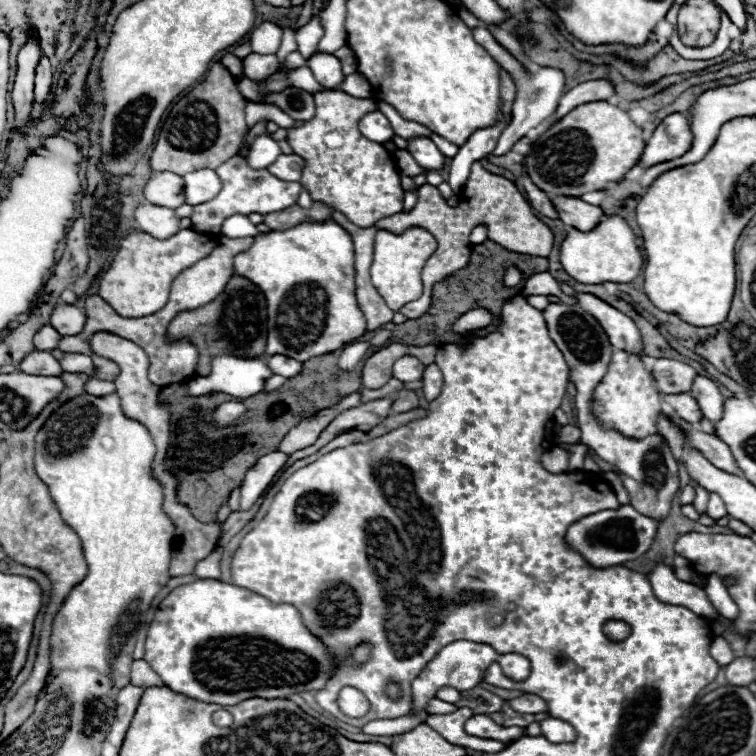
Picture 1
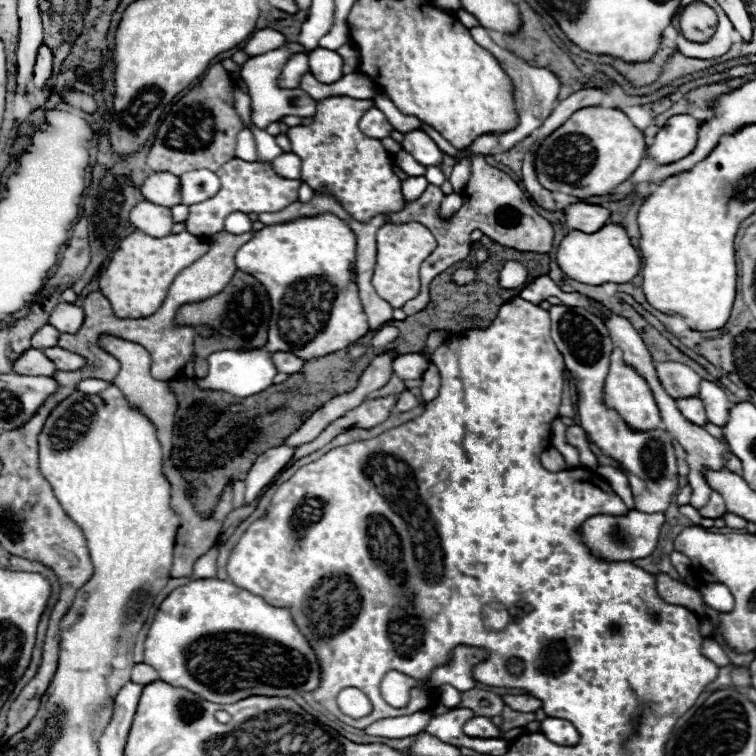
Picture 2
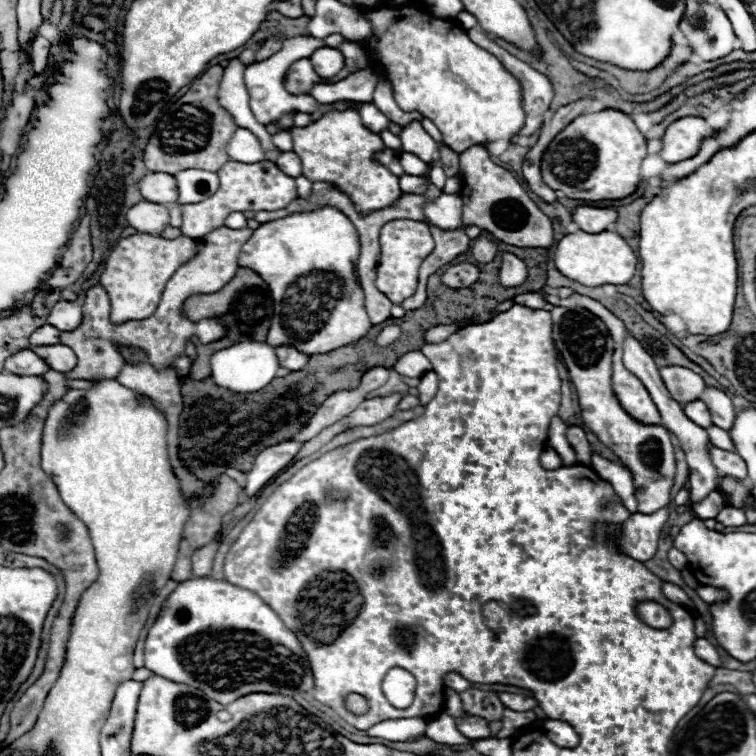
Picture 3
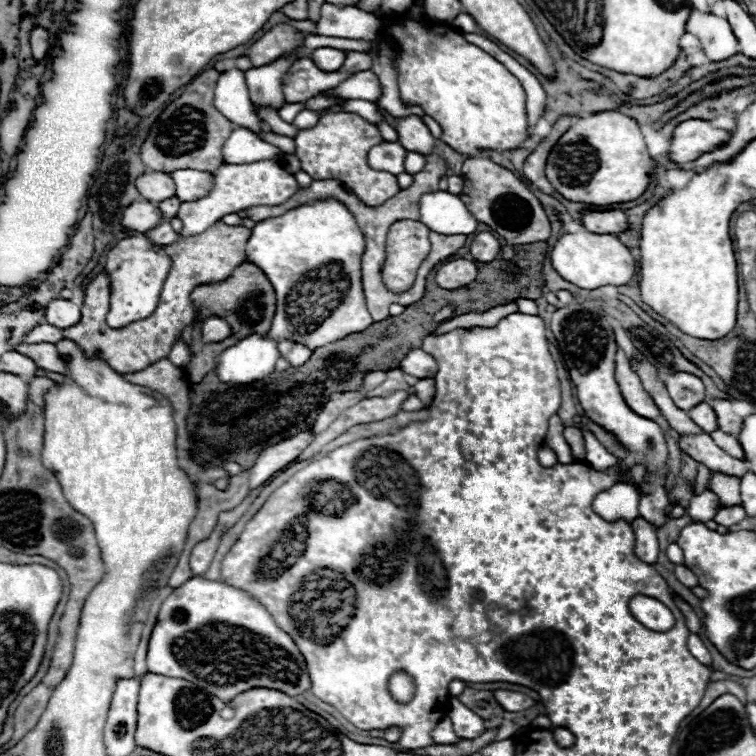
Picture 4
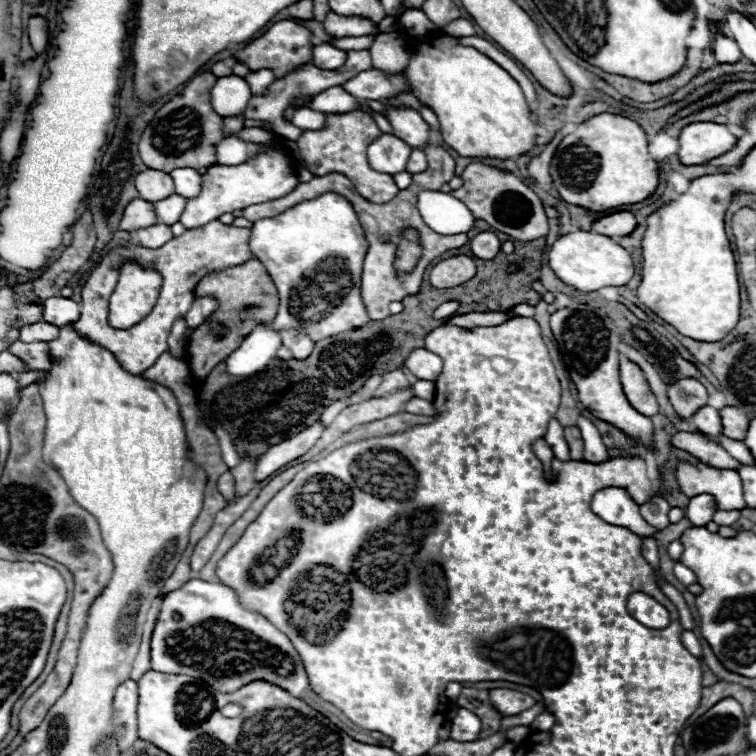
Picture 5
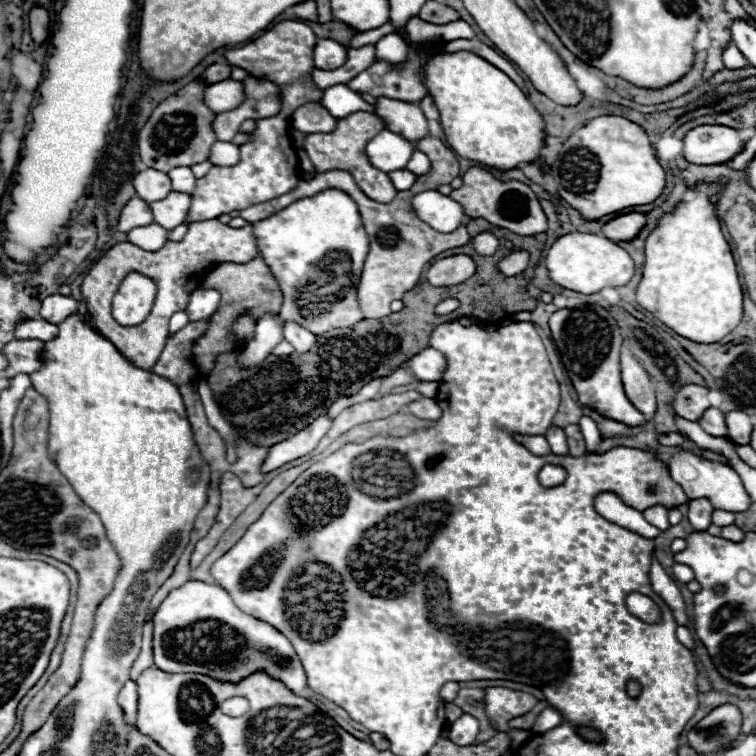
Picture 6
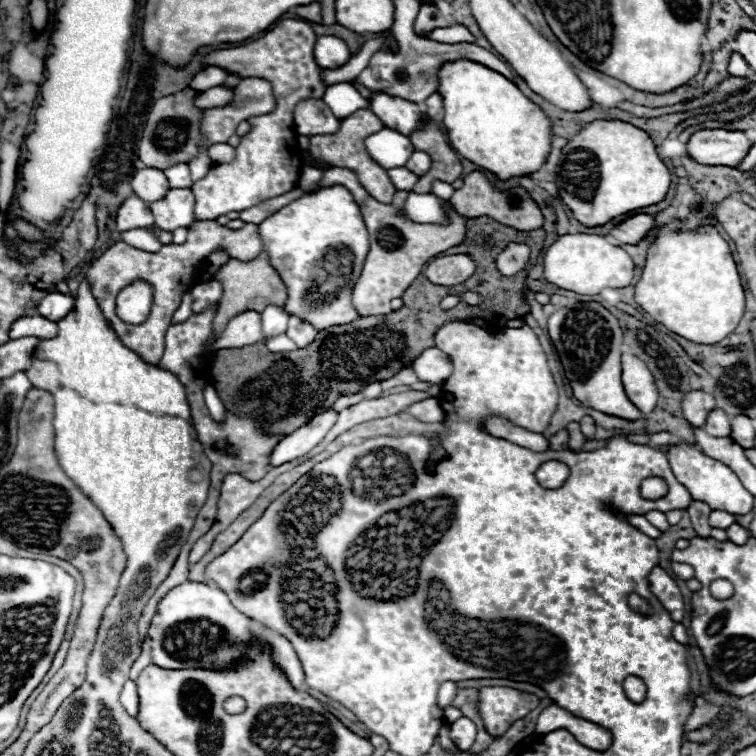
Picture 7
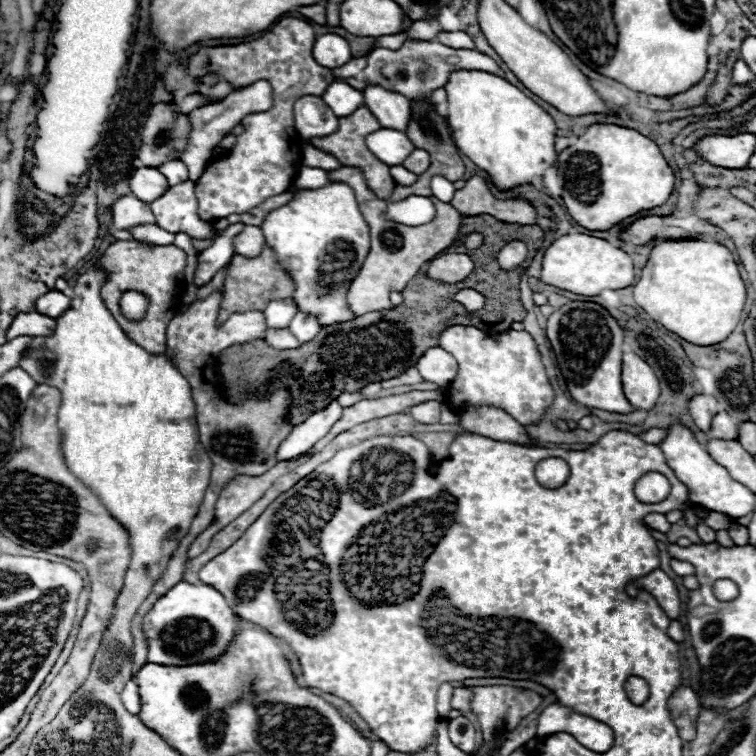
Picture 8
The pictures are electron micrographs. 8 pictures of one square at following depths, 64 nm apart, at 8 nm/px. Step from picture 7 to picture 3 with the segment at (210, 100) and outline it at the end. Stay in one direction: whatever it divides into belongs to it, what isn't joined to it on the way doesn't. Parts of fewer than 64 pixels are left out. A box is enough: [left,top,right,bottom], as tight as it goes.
[220,58,274,150]

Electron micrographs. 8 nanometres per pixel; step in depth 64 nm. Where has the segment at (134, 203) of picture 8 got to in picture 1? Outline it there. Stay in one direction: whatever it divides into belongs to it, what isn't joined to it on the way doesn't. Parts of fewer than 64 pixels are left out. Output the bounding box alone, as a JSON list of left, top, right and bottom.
[134,202,180,240]

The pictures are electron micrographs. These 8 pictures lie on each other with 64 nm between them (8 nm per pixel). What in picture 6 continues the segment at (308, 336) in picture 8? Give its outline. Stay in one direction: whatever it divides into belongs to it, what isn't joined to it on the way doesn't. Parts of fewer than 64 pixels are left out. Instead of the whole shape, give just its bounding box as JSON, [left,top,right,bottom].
[284,322,316,354]

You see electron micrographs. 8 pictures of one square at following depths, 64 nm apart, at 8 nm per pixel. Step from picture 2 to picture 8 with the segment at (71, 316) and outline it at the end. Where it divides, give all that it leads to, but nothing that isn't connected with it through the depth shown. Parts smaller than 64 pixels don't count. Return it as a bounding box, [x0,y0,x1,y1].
[34,290,70,318]

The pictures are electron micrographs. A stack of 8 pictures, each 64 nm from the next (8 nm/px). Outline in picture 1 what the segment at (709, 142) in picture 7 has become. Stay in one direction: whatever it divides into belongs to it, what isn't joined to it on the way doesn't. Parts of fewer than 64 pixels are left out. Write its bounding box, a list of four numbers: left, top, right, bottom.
[640,114,694,166]

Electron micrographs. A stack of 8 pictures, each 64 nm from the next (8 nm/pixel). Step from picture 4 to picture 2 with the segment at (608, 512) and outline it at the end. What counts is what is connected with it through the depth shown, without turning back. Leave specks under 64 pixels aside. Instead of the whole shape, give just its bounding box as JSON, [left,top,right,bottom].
[596,464,634,510]

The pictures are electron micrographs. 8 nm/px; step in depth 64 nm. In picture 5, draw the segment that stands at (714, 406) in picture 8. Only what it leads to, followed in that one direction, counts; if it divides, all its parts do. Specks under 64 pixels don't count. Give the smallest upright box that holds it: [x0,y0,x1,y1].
[668,378,708,418]

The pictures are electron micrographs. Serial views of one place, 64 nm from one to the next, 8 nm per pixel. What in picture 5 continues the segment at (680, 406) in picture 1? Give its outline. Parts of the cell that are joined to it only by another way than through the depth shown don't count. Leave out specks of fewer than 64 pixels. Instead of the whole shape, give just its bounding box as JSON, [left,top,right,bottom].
[692,406,722,436]

